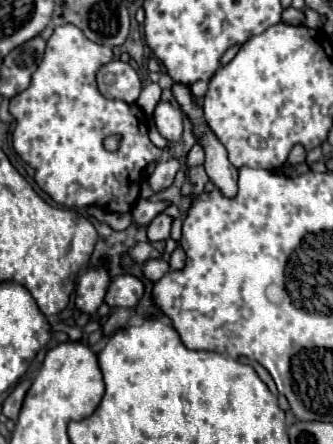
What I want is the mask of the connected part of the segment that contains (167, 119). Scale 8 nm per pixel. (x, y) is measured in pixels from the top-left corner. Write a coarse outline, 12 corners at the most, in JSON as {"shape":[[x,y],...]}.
{"shape":[[167,101],[155,107],[155,125],[169,141],[181,141],[183,113]]}

